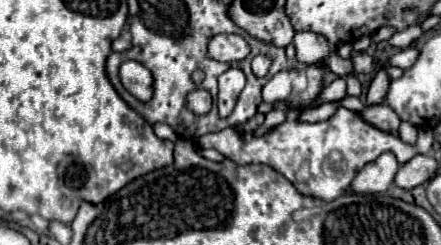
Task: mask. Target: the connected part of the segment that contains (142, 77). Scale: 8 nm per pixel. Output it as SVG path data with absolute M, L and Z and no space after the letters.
M126 61L120 67L120 79L122 85L140 101L148 101L152 97L152 73L136 63L136 61Z

